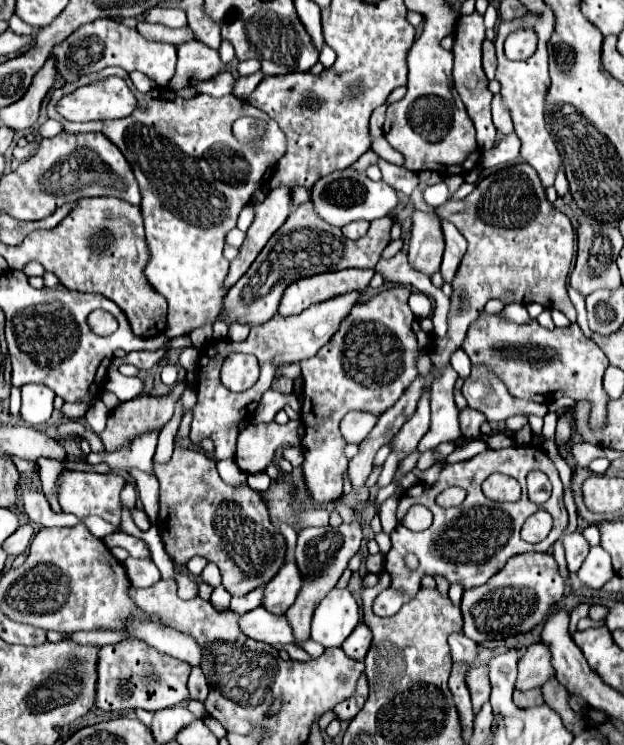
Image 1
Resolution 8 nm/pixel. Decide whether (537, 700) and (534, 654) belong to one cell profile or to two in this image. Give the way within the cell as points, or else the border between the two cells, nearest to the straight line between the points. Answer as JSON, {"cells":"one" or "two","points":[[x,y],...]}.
{"cells":"two","points":[[515,690],[525,692],[535,689],[537,687],[541,687]]}

